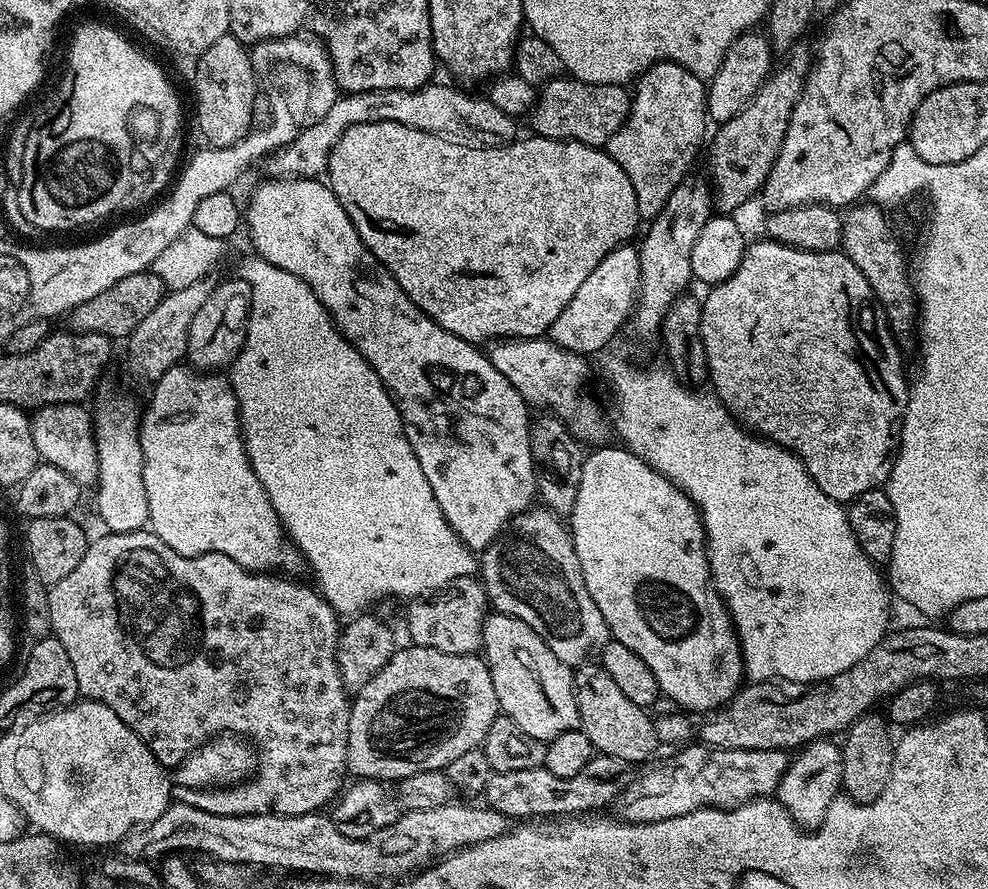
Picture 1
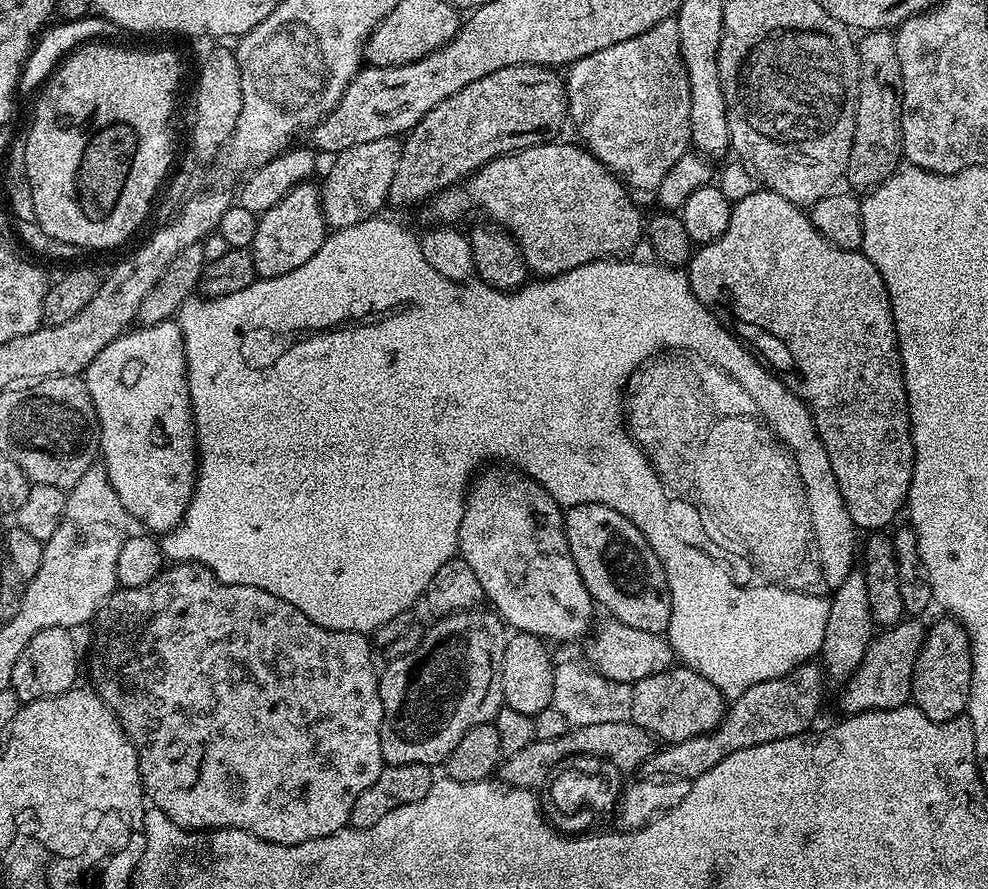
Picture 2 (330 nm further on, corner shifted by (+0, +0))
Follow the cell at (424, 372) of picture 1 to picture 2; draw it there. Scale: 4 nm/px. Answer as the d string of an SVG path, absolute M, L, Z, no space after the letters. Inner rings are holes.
M488 466L473 479L464 498L458 552L481 582L487 603L509 629L539 636L545 642L576 640L589 635L594 601L570 554L564 533L564 512L543 486L523 472L508 466Z

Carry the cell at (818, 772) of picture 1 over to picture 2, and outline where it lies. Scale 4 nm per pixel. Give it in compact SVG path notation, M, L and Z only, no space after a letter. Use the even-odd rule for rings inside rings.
M853 570L842 578L838 590L830 602L830 618L826 618L826 634L819 655L824 656L822 667L827 679L847 681L858 670L866 654L868 644L874 635L874 625L870 614L870 594L866 591L866 578L863 571Z

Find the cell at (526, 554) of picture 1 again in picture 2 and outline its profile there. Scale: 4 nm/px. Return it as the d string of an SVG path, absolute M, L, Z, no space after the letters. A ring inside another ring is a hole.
M604 618L600 624L600 629L598 628L599 624L587 641L589 644L586 660L593 669L606 679L616 683L633 685L637 680L650 678L650 674L658 674L662 670L673 667L672 646L663 635L655 636L646 630L634 630L634 626L626 626L611 618Z

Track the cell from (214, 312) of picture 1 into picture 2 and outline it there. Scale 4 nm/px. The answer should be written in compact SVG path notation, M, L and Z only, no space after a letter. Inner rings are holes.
M312 182L294 186L286 198L278 202L278 206L270 206L270 210L259 213L258 234L254 234L250 249L256 263L257 277L265 280L290 274L290 270L303 266L314 258L314 254L318 254L329 234L330 229L324 221L324 211L320 205L320 188L312 185Z

